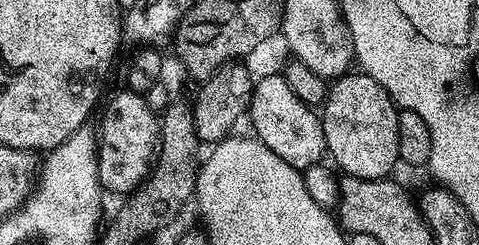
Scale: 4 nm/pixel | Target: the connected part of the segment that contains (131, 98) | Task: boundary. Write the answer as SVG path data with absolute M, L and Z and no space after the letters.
M121 89L121 94L116 94L108 102L104 110L104 119L98 125L98 176L100 185L105 191L112 194L127 196L137 190L143 184L149 172L152 171L152 163L156 160L156 151L160 144L160 124L158 114L147 107L147 100L143 94L135 94L133 90Z

